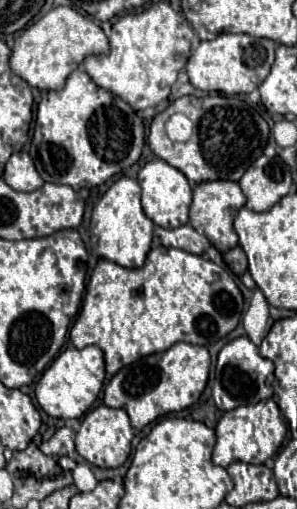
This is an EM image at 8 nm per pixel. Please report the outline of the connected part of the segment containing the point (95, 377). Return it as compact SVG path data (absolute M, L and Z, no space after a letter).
M86 346L82 350L66 348L58 354L58 358L44 370L42 378L38 380L36 400L48 416L62 418L62 420L82 418L98 398L104 386L104 378L106 378L104 354L98 346Z

